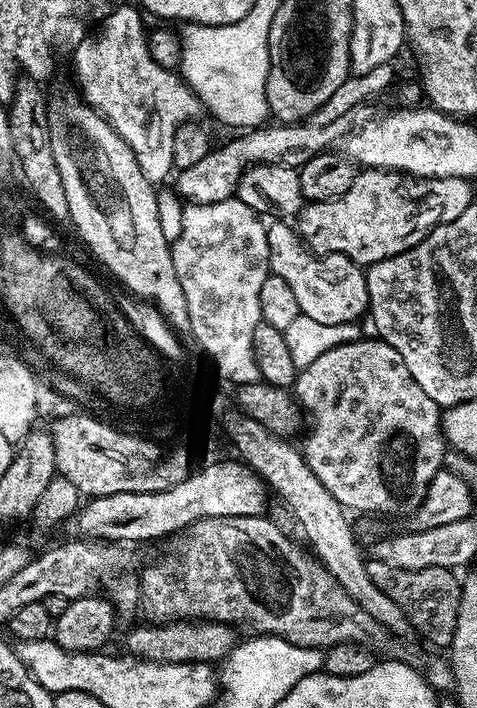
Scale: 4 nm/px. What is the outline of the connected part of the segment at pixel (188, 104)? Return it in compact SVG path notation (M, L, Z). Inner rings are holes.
M125 2L116 7L92 33L76 45L72 55L84 102L100 112L111 124L116 133L130 146L144 176L152 183L158 184L168 172L173 171L173 135L177 128L183 123L189 123L191 118L199 117L196 115L203 113L204 107L183 77L152 59L147 40L148 30L147 27L144 28L142 20L143 13L137 5L131 4L133 3Z

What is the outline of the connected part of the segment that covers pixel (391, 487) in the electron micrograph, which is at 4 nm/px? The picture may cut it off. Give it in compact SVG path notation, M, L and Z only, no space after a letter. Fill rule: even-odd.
M361 338L328 350L297 375L295 399L307 419L312 419L312 430L302 443L304 460L318 474L318 482L349 513L411 517L419 512L433 478L444 468L442 409L414 382L414 374L410 374L402 354L394 346L379 338L371 339Z

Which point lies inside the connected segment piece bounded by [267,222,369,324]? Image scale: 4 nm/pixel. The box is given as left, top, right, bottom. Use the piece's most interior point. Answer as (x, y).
(331, 289)

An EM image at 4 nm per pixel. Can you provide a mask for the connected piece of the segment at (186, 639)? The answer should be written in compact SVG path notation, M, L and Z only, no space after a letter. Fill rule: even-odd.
M176 620L173 624L153 624L140 622L137 628L132 628L125 638L124 644L129 653L142 660L150 660L154 663L206 663L215 665L223 661L224 657L236 647L238 637L237 629L230 624L223 624L217 620Z

